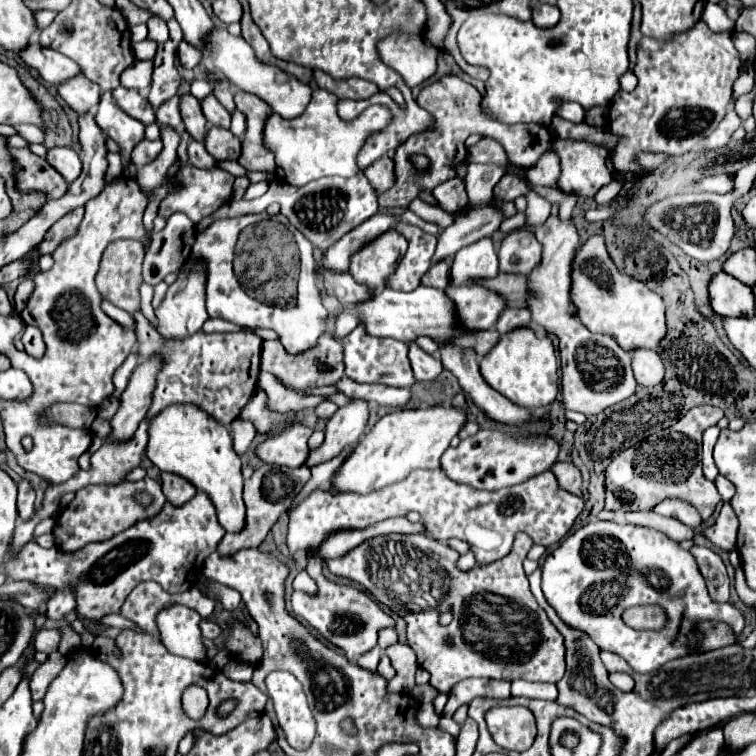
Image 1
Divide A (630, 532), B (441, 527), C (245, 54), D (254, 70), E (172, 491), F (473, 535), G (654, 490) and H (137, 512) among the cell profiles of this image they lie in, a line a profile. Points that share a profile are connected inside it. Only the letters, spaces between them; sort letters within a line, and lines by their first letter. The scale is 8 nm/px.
A
B F
C D
E
G
H

